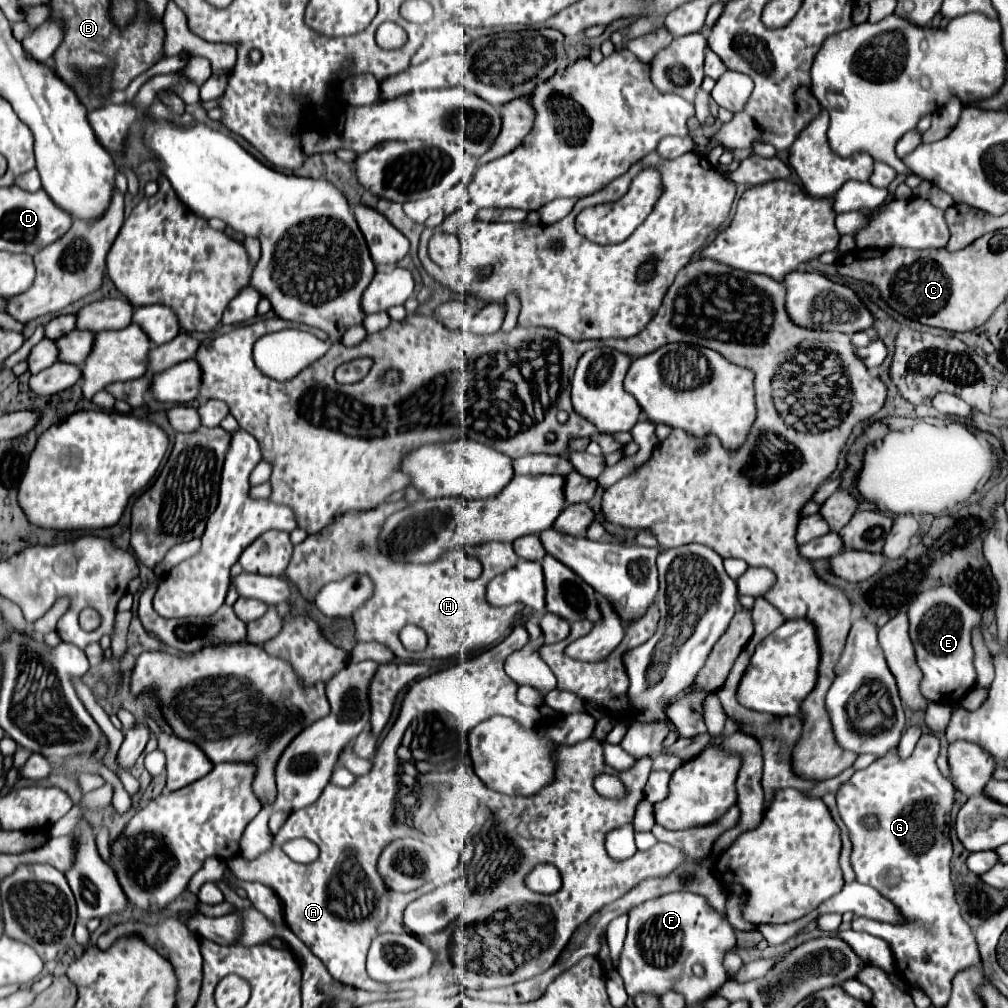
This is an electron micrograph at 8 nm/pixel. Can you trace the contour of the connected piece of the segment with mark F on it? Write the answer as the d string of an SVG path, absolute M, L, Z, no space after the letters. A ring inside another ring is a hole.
M671 892L665 896L659 896L655 900L647 900L641 906L633 908L629 914L629 930L627 930L627 938L625 938L625 946L621 952L621 960L619 960L619 974L625 982L625 990L631 998L635 998L641 992L649 992L649 994L665 994L667 990L675 990L677 994L681 994L685 998L685 1004L697 1004L707 1000L709 996L713 996L727 980L735 980L735 982L747 982L751 978L761 978L763 974L767 974L767 970L777 962L776 959L762 959L752 962L751 966L743 966L741 970L737 970L733 976L725 970L723 966L723 956L727 950L731 950L735 946L735 934L731 924L727 922L727 918L723 918L721 914L717 914L705 898L699 898L699 894L691 894L691 892ZM699 962L705 966L705 976L697 978L693 974L693 964Z

